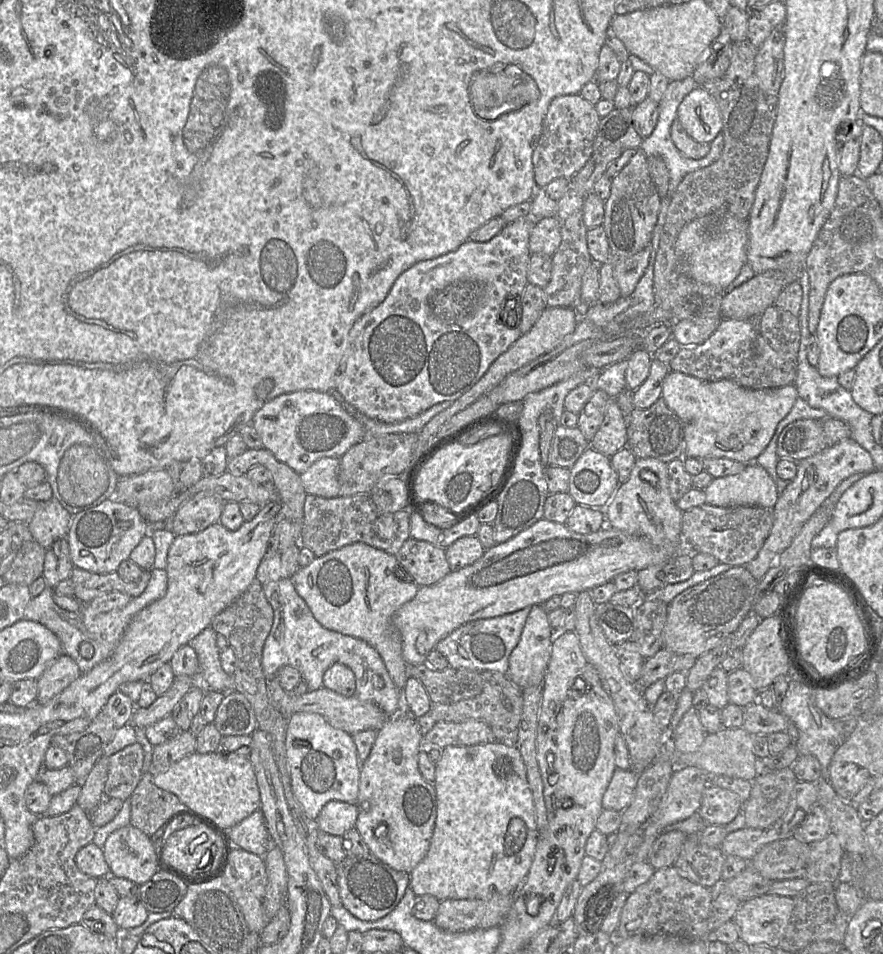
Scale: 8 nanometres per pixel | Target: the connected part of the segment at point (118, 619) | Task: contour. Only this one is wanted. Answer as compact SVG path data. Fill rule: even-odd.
M151 569L150 579L145 590L138 597L134 597L124 607L110 612L95 614L88 611L87 605L80 610L70 612L60 608L53 600L53 588L46 586L36 597L32 597L27 604L23 619L35 621L53 632L61 642L62 654L69 655L79 666L82 673L86 673L110 657L117 648L127 626L143 608L163 598L167 592L167 572L163 569ZM88 643L93 648L91 657L86 658L80 652L82 644Z

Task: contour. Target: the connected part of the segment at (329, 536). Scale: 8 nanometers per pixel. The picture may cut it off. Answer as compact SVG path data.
M307 494L305 498L300 546L310 549L316 557L357 542L365 543L395 556L409 538L408 508L395 513L382 512L375 506L369 494L336 498Z

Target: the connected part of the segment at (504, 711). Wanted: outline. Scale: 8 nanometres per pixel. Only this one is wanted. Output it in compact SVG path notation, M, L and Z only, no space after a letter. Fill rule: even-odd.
M483 671L481 677L483 689L479 695L452 704L433 704L427 722L480 720L491 728L495 741L516 746L523 707L522 689L514 685L507 675L499 672Z

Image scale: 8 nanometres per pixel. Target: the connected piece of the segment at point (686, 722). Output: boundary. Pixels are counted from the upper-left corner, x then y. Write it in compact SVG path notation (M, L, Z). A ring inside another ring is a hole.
M691 707L683 715L676 728L668 732L667 737L672 740L676 750L689 753L696 751L702 745L706 734L698 712Z

